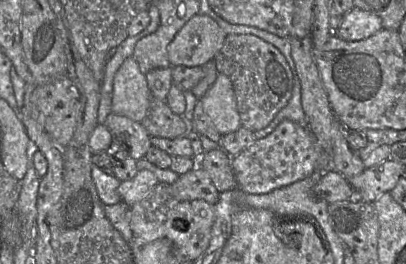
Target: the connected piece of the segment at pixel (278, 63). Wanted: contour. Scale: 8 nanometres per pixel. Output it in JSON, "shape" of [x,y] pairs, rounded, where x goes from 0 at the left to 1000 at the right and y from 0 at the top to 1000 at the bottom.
{"shape":[[[613,129],[559,133],[547,182],[530,208],[527,231],[537,277],[562,288],[571,311],[594,481],[621,500],[653,485],[712,383],[722,337],[722,295],[712,246],[700,208],[677,174],[643,144]]]}

